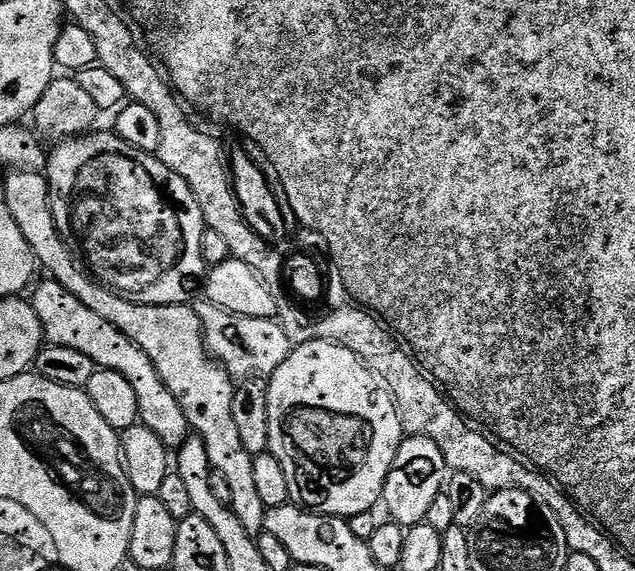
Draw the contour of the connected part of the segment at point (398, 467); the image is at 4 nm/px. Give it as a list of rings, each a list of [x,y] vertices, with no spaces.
[[[421,436],[403,437],[396,452],[396,460],[386,477],[386,487],[382,489],[381,501],[386,502],[386,510],[391,519],[403,528],[416,526],[426,521],[432,500],[443,493],[448,481],[448,467],[440,448],[432,440]]]

